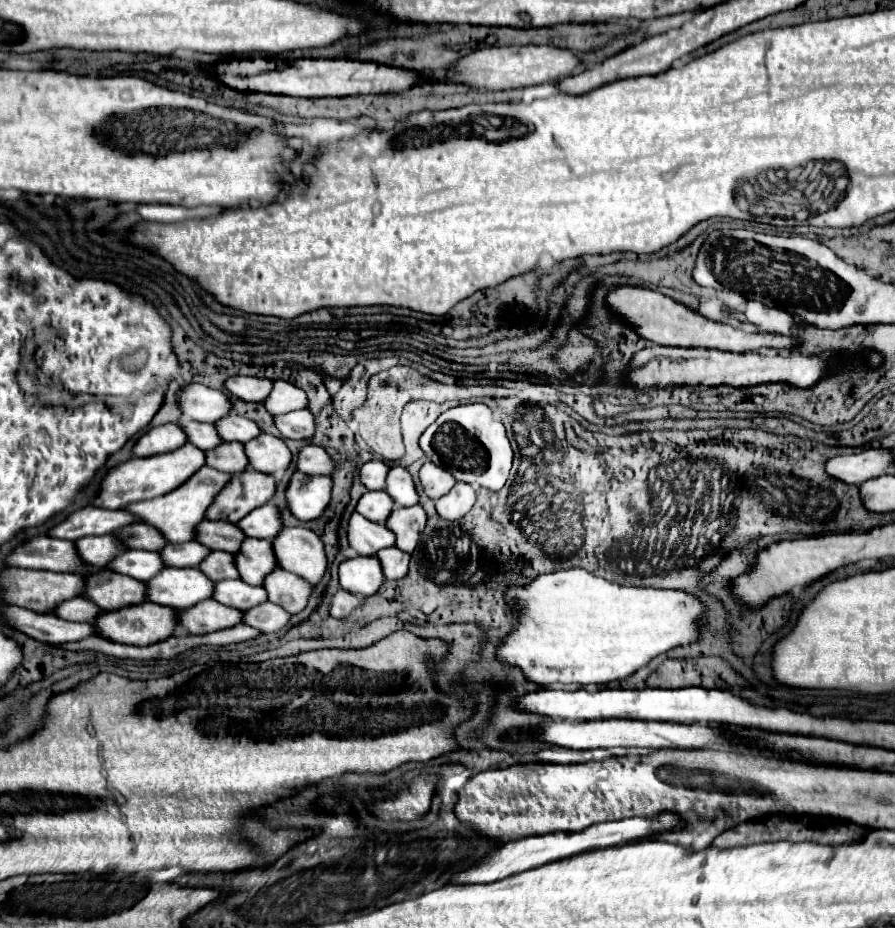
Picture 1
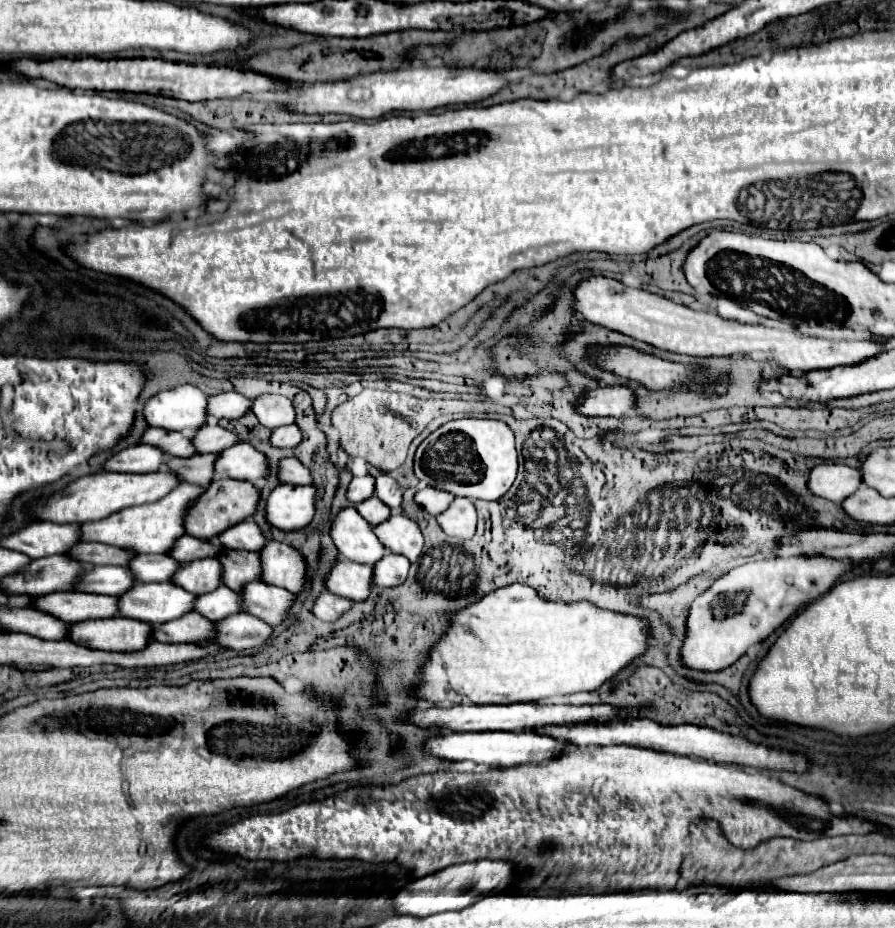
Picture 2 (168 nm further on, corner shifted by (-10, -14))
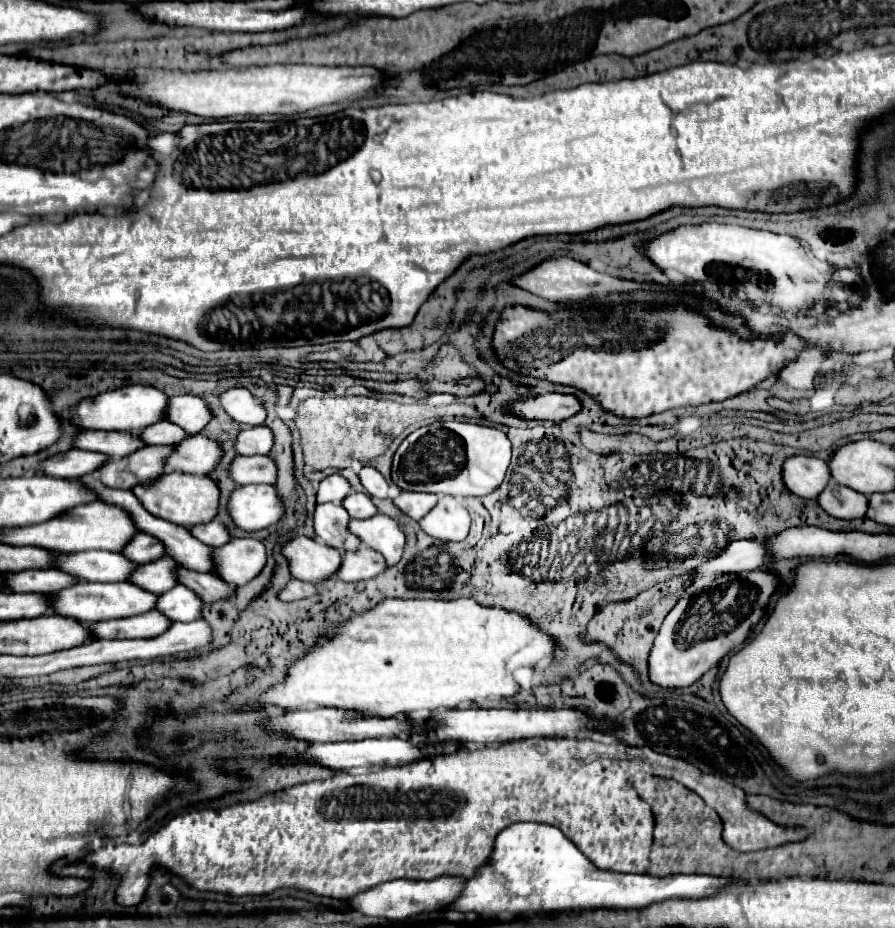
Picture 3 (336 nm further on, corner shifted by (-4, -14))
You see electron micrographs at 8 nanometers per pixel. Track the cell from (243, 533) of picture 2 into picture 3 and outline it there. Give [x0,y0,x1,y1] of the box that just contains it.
[187,521,229,547]

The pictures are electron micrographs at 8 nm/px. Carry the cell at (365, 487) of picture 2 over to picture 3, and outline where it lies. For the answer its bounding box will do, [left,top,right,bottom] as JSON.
[317,475,351,503]

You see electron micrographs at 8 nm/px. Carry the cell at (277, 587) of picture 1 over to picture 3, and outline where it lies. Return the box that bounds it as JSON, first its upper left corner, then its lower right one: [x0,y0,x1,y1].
[175,567,231,603]

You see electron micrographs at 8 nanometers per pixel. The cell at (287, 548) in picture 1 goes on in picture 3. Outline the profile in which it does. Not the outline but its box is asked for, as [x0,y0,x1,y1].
[211,539,265,585]

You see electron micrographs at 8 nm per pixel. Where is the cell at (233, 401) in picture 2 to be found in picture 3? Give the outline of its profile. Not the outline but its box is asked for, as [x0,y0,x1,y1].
[163,395,209,435]

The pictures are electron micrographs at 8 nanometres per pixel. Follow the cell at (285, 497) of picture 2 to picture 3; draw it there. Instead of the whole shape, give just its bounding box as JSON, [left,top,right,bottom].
[227,485,283,531]

